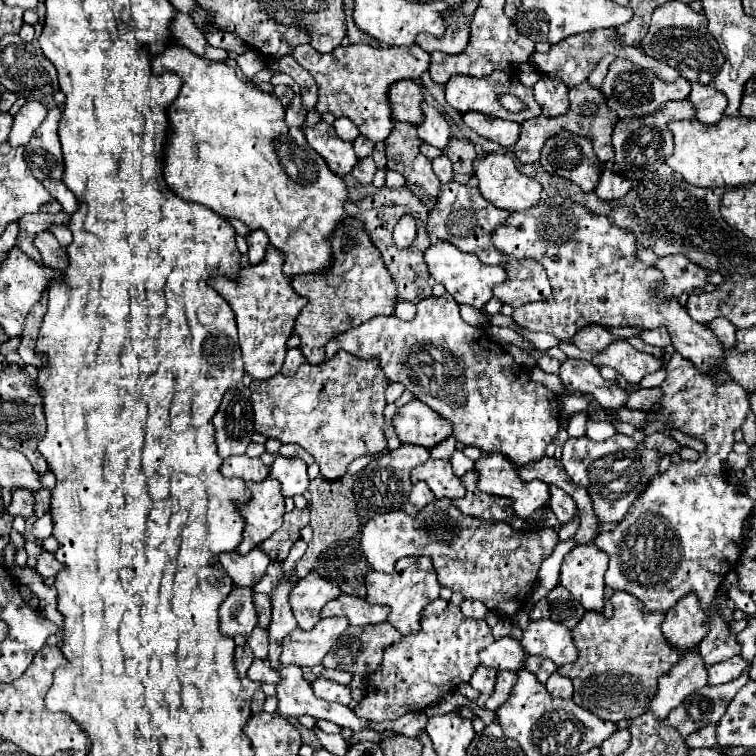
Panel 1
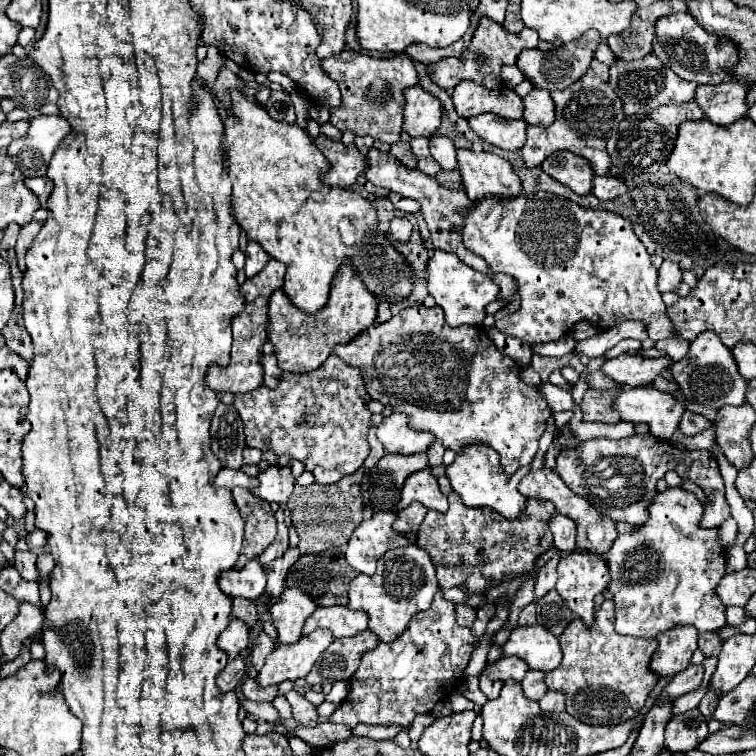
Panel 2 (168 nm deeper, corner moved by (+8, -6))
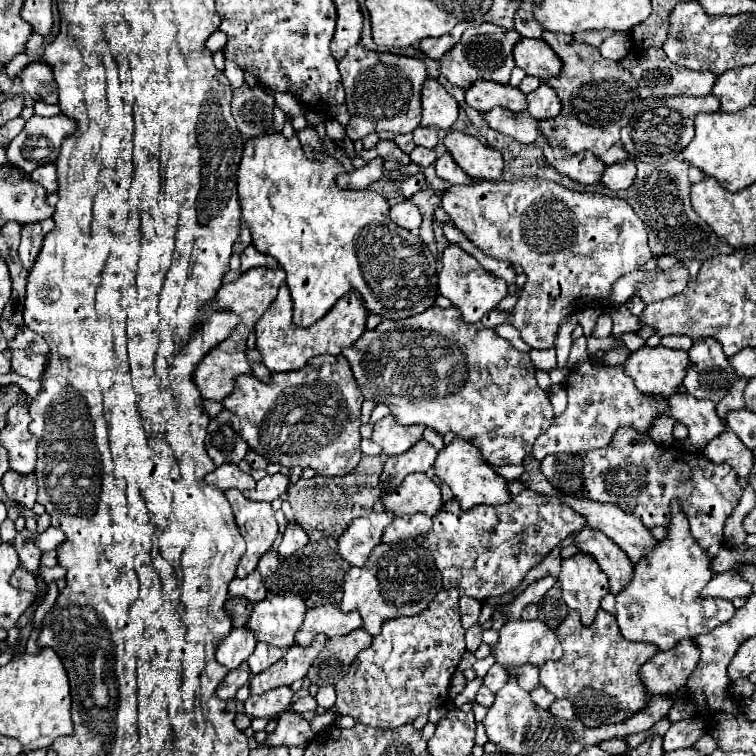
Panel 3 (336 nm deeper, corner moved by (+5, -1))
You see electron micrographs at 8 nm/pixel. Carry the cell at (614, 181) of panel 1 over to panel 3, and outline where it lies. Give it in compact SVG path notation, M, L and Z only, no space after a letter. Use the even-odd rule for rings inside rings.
M624 161L624 163L606 167L606 171L602 175L602 183L610 191L620 191L620 189L628 189L632 185L634 177L636 177L636 165L632 161Z

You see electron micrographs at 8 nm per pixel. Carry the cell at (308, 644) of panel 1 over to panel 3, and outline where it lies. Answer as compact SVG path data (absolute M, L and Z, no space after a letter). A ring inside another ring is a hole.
M318 635L314 639L314 643L308 647L292 645L280 661L276 661L270 669L266 669L266 671L262 671L250 679L250 683L248 683L250 693L260 695L260 693L266 693L266 691L276 689L276 687L292 685L296 679L304 679L310 665L316 659L316 655L322 651L326 639L328 637Z

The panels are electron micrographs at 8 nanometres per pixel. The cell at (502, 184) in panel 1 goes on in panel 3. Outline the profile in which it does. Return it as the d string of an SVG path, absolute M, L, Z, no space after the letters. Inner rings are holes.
M452 131L442 139L442 143L454 157L454 161L460 165L460 169L466 171L470 177L498 179L502 175L502 155L496 149L482 145L476 137L462 131Z

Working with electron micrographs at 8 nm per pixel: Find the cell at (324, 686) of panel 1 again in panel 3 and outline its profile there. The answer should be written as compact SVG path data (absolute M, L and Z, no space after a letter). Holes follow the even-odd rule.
M284 713L284 715L280 715L278 727L274 729L274 733L270 733L262 745L264 747L280 747L280 745L306 747L312 741L312 737L314 737L314 733L312 733L308 721L304 721L300 715Z

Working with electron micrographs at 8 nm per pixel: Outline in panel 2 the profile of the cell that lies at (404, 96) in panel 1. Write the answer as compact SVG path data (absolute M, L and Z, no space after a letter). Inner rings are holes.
M411 86L405 90L405 110L403 110L403 130L411 136L433 136L441 124L441 104L425 92L421 86Z

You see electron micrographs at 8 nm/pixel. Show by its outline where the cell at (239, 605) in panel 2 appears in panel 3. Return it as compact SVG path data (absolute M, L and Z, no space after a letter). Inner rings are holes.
M228 599L226 601L226 607L224 607L228 613L230 613L230 619L232 619L232 627L244 627L244 623L248 621L248 611L252 611L252 603L246 601L246 599Z

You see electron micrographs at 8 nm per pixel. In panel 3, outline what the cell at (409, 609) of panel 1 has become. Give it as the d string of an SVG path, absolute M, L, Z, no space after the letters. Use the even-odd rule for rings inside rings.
M414 539L380 543L372 549L364 567L350 567L344 575L344 597L340 601L340 611L358 611L362 617L362 629L374 637L380 633L384 621L424 611L440 589L442 579L432 555Z

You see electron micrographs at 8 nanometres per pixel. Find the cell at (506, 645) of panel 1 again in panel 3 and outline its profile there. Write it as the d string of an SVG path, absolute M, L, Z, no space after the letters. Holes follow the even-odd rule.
M530 663L524 665L524 667L514 667L510 671L510 675L518 677L518 685L524 691L532 691L532 689L536 689L540 685L540 681L538 681L538 667L532 667Z

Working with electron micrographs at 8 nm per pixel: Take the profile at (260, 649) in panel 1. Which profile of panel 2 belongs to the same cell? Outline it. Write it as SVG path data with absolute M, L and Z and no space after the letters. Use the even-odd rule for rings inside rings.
M261 632L261 634L251 642L251 650L253 650L251 662L253 662L253 666L255 666L257 672L263 668L263 662L265 662L267 654L269 654L273 648L275 648L275 646L273 646L273 642L269 640L269 636L265 636L265 632Z

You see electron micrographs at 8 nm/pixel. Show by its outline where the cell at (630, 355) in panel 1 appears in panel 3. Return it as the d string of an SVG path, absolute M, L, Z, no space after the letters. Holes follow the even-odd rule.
M642 347L638 351L634 351L624 367L626 367L626 375L630 375L636 383L636 387L644 393L656 393L660 391L662 395L674 395L678 393L678 387L682 385L682 379L686 377L686 369L690 365L688 353L686 351L678 351L678 349L668 349L668 347Z

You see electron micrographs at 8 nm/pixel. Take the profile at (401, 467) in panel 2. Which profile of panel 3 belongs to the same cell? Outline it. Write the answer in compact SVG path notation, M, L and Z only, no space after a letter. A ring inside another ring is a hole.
M420 439L410 451L406 451L404 455L396 457L396 461L398 461L396 479L400 481L408 473L426 473L426 469L432 467L436 455L438 455L438 451L428 441Z

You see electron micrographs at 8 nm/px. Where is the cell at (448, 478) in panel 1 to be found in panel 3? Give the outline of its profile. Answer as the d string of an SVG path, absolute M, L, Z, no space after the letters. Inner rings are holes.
M424 473L420 475L408 475L400 487L386 493L382 497L384 511L394 513L396 517L424 513L428 517L434 517L436 511L442 507L440 487L428 479Z

